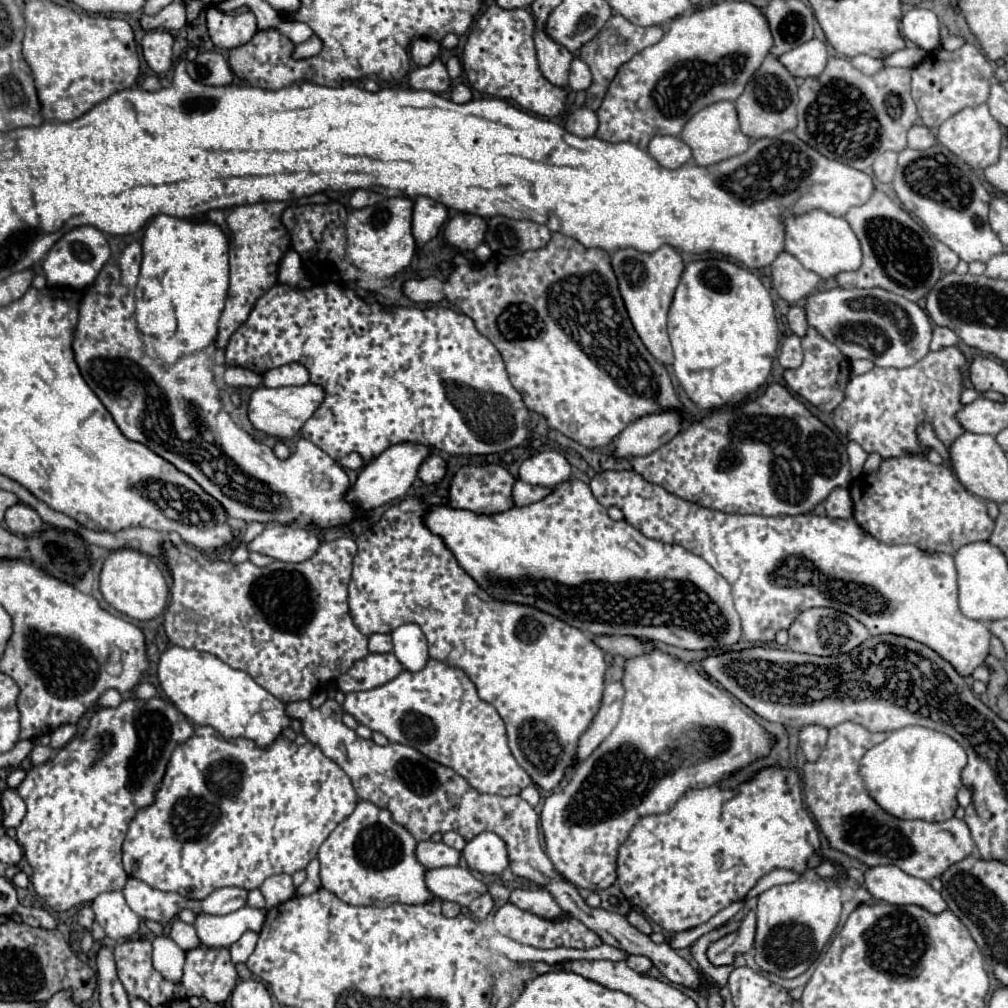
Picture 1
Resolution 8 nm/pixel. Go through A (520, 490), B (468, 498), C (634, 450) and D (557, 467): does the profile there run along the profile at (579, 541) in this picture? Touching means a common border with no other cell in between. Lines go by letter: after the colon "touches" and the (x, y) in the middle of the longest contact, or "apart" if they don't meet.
A: touches (534, 502)
B: touches (478, 512)
C: apart
D: touches (562, 482)

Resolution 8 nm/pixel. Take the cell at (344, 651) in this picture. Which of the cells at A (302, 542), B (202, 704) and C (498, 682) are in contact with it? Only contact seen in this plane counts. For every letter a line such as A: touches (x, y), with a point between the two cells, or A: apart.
A: touches (302, 560)
B: touches (233, 668)
C: touches (348, 593)

